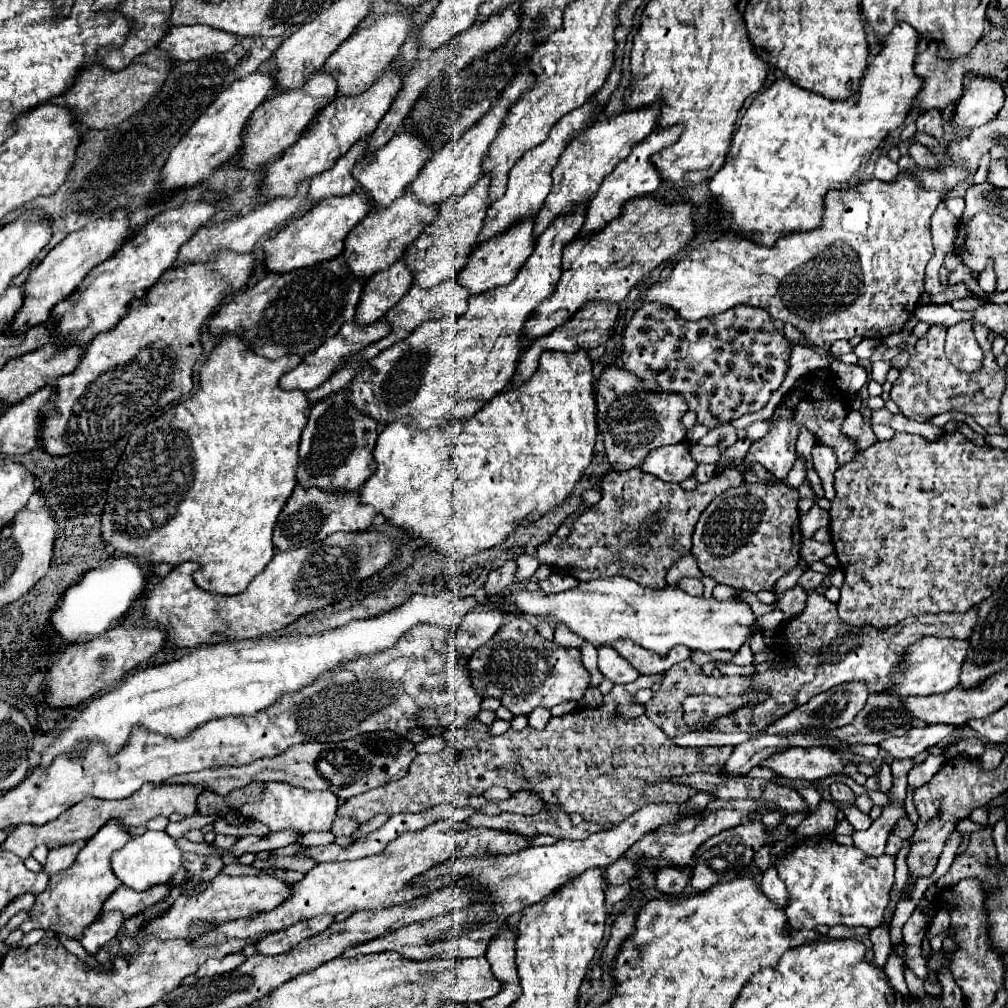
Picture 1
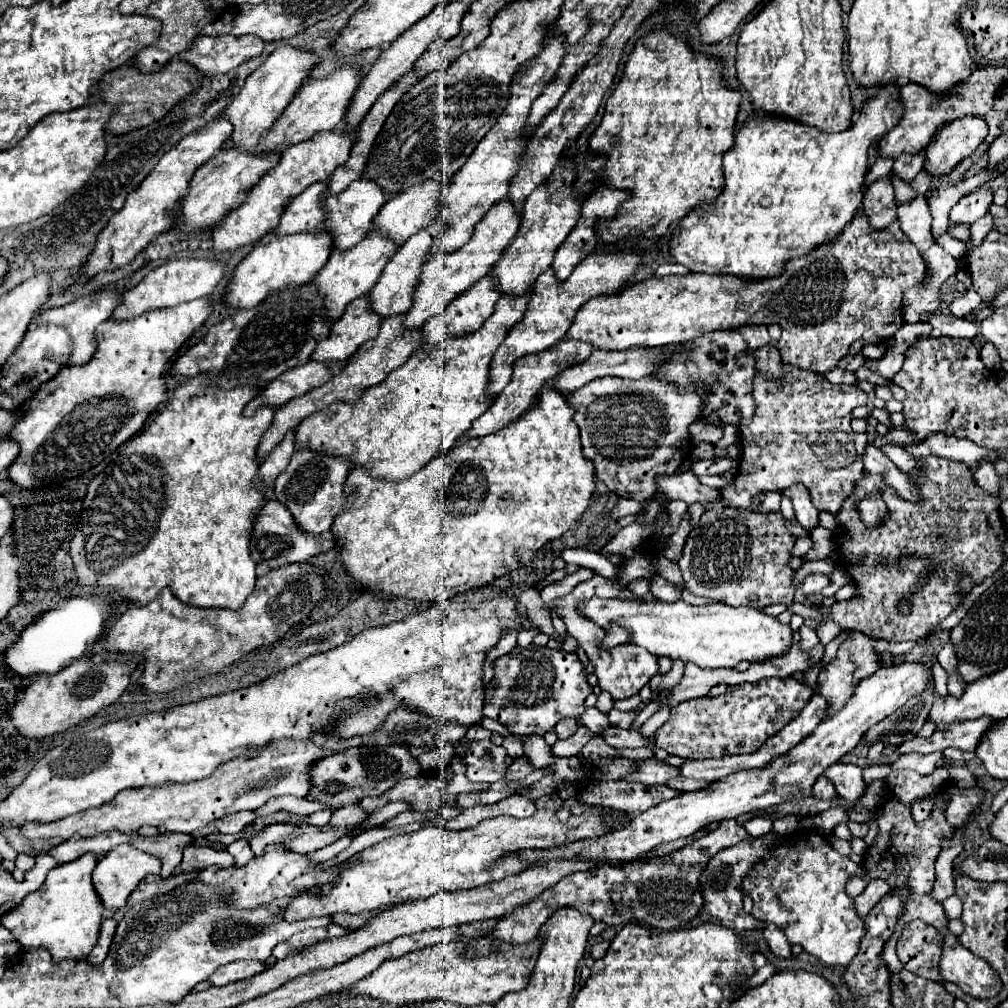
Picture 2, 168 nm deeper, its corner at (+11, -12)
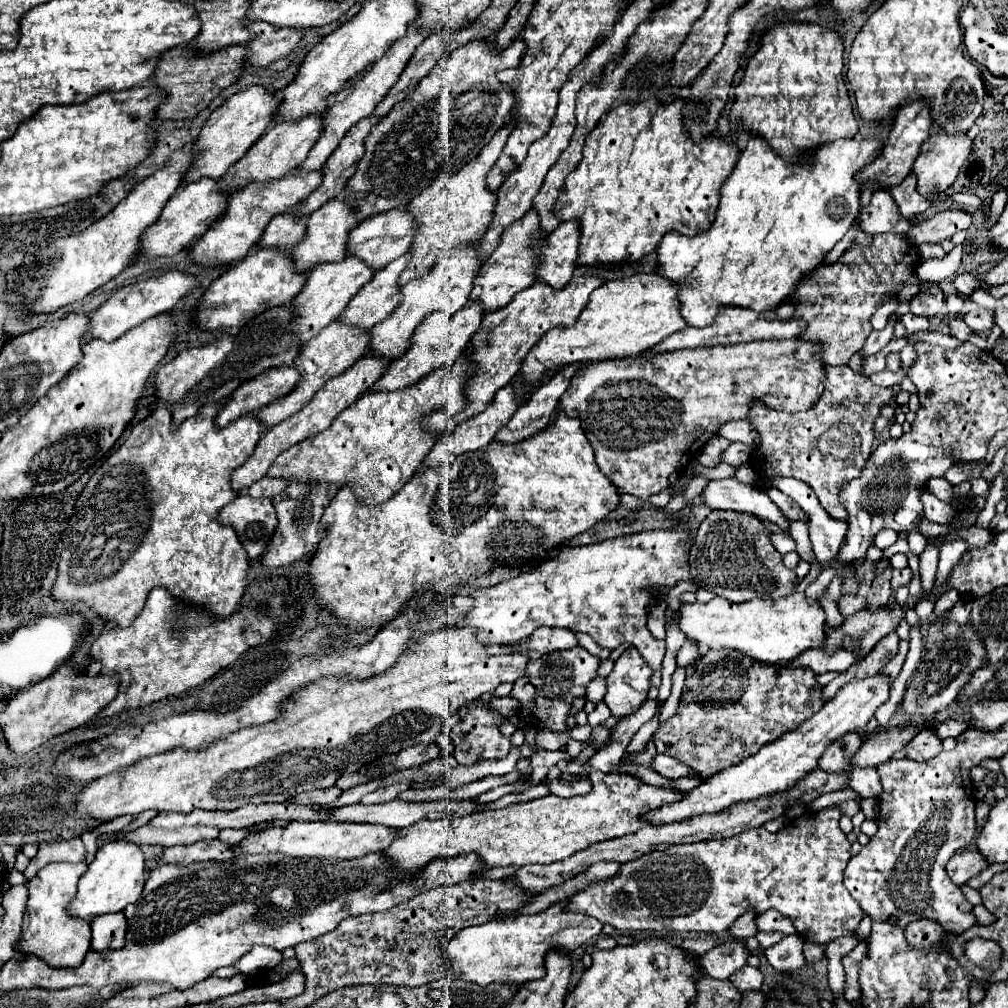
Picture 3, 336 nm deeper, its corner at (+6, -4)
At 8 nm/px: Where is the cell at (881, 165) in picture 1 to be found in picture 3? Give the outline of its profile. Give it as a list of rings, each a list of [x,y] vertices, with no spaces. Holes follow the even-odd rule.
[[[873,193],[871,203],[859,211],[857,221],[867,235],[879,235],[879,233],[905,235],[911,227],[909,221],[901,221],[897,205],[893,205],[891,193]]]

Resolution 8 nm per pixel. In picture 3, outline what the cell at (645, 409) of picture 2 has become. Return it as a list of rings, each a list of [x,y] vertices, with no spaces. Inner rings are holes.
[[[799,337],[793,339],[767,339],[767,341],[751,341],[751,343],[735,343],[735,345],[717,345],[717,347],[697,347],[697,349],[679,349],[679,351],[669,351],[669,353],[645,353],[641,357],[625,357],[621,361],[599,361],[599,363],[589,363],[577,369],[577,373],[571,379],[569,389],[563,393],[561,401],[559,401],[559,411],[567,413],[569,417],[577,417],[581,421],[581,429],[587,435],[589,443],[595,449],[595,461],[599,465],[599,469],[609,477],[609,481],[613,485],[617,485],[619,489],[623,489],[621,493],[629,493],[635,495],[639,499],[649,499],[651,495],[663,491],[669,487],[669,475],[673,473],[681,473],[699,453],[699,449],[703,449],[703,445],[717,435],[719,427],[727,421],[737,421],[737,419],[745,419],[751,405],[755,401],[763,403],[769,409],[775,411],[787,411],[787,413],[795,413],[795,411],[809,411],[821,397],[821,393],[825,391],[825,363],[821,361],[821,345],[813,345],[811,341],[803,341]]]

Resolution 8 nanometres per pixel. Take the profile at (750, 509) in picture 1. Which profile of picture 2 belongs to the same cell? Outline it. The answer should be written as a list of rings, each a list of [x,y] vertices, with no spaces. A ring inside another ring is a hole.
[[[724,507],[720,513],[714,509],[706,509],[700,517],[698,525],[690,531],[682,559],[680,571],[684,577],[684,589],[692,595],[706,597],[712,601],[722,601],[732,607],[752,607],[762,609],[766,605],[784,603],[790,605],[794,599],[794,589],[790,585],[794,571],[790,569],[788,561],[792,557],[794,537],[784,527],[784,517],[780,511],[776,513],[756,513],[748,509],[732,509]]]

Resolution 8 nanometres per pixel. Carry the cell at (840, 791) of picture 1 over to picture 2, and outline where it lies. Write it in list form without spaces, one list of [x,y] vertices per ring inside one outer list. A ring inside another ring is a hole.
[[[818,777],[816,783],[812,785],[812,797],[816,797],[816,799],[824,799],[824,801],[832,801],[834,797],[838,797],[838,793],[836,793],[834,785],[828,783],[828,779]]]

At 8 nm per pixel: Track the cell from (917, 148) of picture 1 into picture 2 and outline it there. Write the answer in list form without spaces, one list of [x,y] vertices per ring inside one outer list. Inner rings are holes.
[[[982,169],[978,175],[974,177],[968,177],[968,179],[962,179],[958,181],[956,185],[950,185],[950,187],[936,187],[932,185],[930,187],[930,195],[928,195],[928,207],[930,207],[930,213],[932,213],[932,235],[934,239],[938,239],[940,235],[946,233],[948,229],[948,213],[952,209],[952,205],[964,197],[966,193],[978,189],[984,181],[988,179],[988,173]]]

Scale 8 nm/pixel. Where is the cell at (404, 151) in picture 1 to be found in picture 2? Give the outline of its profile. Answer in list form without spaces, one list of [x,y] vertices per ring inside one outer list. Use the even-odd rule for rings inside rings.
[[[372,179],[352,181],[342,193],[328,195],[324,199],[324,209],[328,211],[328,219],[326,219],[324,227],[332,233],[334,247],[336,249],[348,249],[356,241],[362,241],[374,229],[374,219],[376,219],[376,215],[384,203],[386,203],[386,195],[382,191],[382,187]]]

